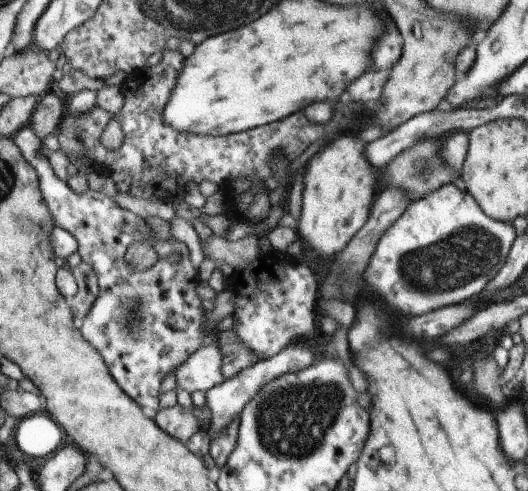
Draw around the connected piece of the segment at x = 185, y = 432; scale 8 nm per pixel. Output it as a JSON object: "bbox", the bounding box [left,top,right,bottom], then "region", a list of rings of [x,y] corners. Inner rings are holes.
{"bbox":[153,403,202,444],"region":[[[180,403],[172,408],[161,408],[153,420],[157,421],[167,434],[185,444],[200,432],[202,422],[193,410],[185,408]]]}

